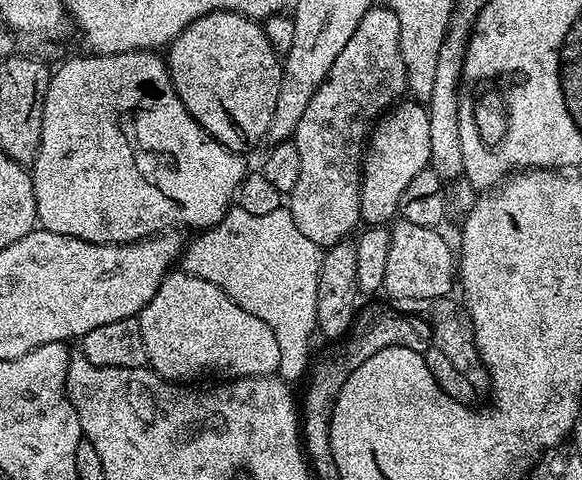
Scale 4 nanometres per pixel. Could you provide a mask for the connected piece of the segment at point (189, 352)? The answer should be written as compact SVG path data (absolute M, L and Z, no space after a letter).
M181 269L171 270L170 274L163 277L160 289L156 289L156 297L152 297L152 301L148 301L148 305L144 305L144 309L136 318L140 325L140 333L144 337L144 349L149 366L164 379L190 381L186 379L198 379L201 375L222 375L218 377L273 375L280 365L280 344L276 342L276 333L272 333L272 329L268 329L268 325L264 325L264 321L260 321L260 317L252 317L244 309L240 309L240 305L236 305L236 301L232 301L232 297L228 297L228 293L224 293L224 289L212 285L212 281L192 277L187 271Z

